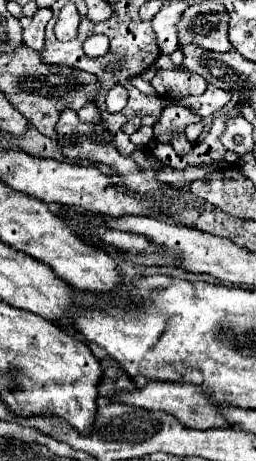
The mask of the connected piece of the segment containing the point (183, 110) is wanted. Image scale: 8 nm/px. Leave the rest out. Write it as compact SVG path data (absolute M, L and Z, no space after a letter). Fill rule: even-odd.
M168 105L158 123L154 125L154 139L158 143L170 143L172 141L172 135L178 135L178 133L184 133L184 129L192 123L200 123L200 117L194 115L188 107L182 107L182 105Z

